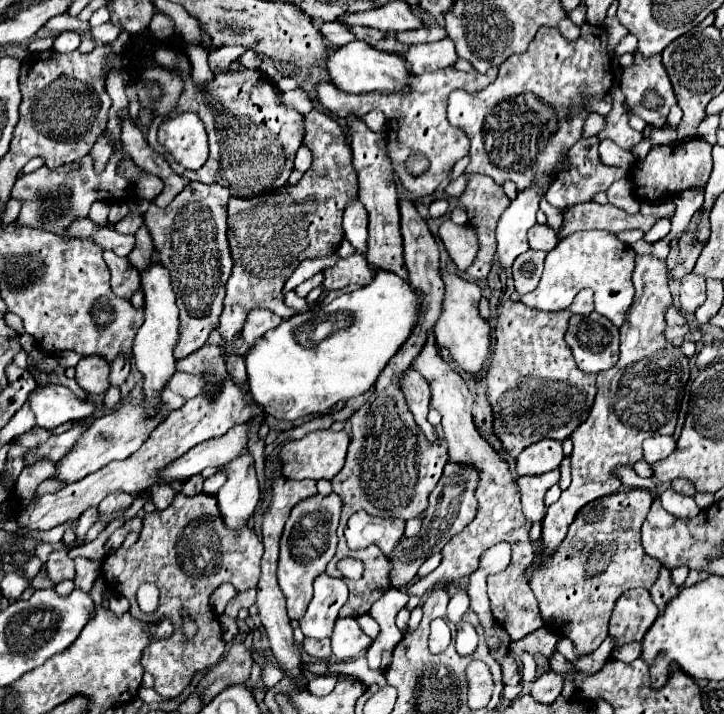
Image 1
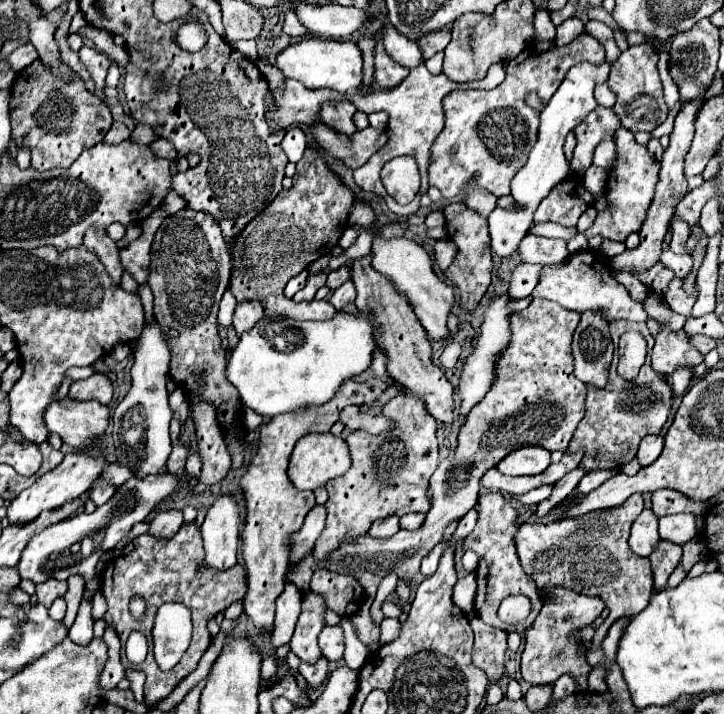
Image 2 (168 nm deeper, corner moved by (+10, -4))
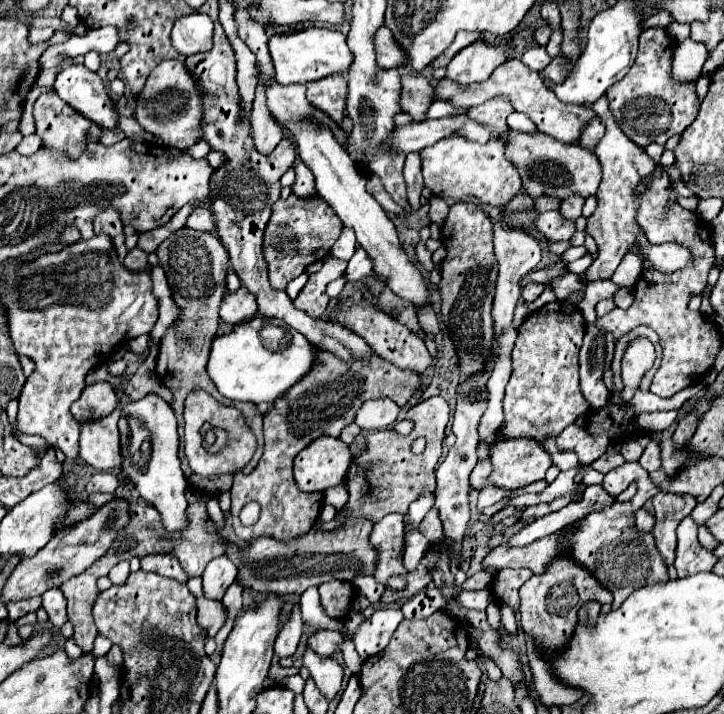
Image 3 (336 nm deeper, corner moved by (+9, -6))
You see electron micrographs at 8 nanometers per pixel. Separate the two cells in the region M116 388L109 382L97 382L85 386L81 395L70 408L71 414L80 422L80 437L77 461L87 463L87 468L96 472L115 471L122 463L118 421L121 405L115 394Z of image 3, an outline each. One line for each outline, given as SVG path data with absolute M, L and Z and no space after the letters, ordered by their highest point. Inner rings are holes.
M97 382L85 386L79 398L72 403L71 414L77 422L84 422L113 413L120 405L115 390L114 385L109 382Z
M121 405L116 411L97 420L80 422L77 461L87 463L96 472L115 471L122 463L118 421Z

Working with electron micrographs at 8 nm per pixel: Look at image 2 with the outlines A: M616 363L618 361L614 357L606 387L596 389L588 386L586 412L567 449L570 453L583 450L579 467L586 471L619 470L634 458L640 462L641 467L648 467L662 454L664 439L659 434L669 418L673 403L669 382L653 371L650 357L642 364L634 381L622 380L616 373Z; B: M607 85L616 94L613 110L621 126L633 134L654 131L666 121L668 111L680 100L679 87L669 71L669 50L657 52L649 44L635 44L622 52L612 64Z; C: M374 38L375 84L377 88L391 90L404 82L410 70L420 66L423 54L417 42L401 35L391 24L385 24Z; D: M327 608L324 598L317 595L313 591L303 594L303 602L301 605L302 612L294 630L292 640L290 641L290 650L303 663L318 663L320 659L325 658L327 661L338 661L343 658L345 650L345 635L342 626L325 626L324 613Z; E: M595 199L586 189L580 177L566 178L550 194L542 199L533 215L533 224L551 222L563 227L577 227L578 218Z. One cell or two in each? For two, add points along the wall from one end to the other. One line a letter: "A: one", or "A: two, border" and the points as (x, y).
A: two, border (658, 434), (647, 434), (638, 443), (635, 457)
B: two, border (659, 52), (656, 67), (662, 86), (662, 95), (669, 109)
C: two, border (381, 30), (383, 49), (389, 56), (409, 70)
D: two, border (325, 626), (317, 635), (317, 644), (323, 657)
E: one

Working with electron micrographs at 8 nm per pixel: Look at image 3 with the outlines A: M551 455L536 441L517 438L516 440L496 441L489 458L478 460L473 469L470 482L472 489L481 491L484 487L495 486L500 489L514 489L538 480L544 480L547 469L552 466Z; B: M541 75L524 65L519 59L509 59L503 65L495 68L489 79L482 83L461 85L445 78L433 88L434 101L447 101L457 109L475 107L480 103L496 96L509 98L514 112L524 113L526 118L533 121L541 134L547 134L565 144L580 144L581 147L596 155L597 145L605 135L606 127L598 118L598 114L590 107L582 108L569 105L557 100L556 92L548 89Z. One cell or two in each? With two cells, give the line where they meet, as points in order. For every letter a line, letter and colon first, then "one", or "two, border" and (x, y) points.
A: two, border (489, 457), (491, 471), (488, 479), (493, 484)
B: two, border (597, 118), (593, 119), (583, 128), (579, 143)

